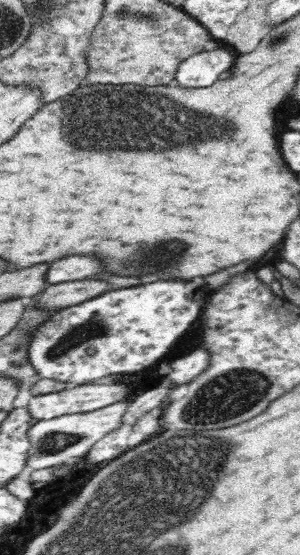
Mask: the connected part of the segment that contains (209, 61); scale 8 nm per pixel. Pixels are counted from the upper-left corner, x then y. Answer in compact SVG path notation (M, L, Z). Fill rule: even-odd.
M218 47L213 52L201 52L181 62L175 83L186 88L207 88L221 78L221 74L232 72L235 56Z

